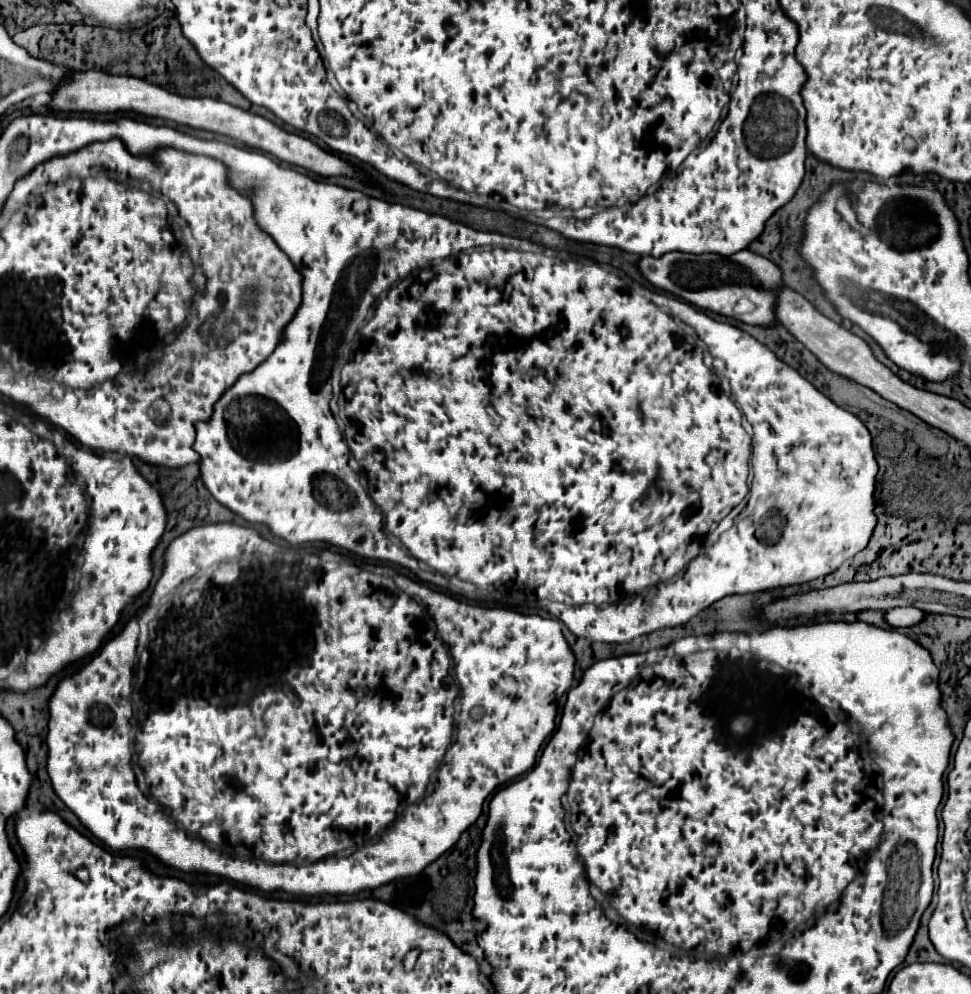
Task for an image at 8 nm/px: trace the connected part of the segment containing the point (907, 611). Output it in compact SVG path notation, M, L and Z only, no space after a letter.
M913 606L909 608L893 608L885 614L885 620L893 626L893 628L901 628L901 626L913 626L917 622L921 622L921 618L925 618L927 612L917 610Z

